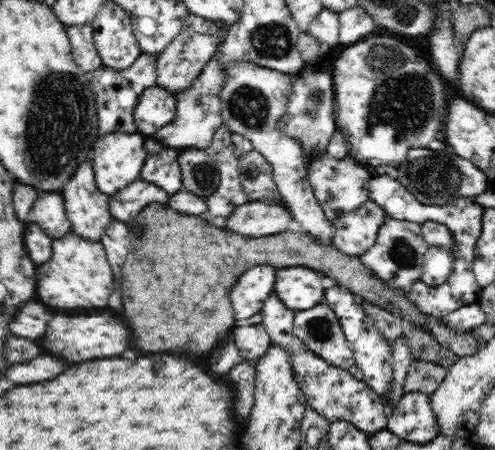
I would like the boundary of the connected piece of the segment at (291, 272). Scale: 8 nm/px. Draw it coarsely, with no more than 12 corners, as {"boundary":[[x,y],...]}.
{"boundary":[[277,270],[273,292],[299,311],[324,302],[316,271]]}

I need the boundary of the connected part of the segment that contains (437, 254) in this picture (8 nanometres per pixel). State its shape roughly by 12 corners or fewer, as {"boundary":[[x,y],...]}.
{"boundary":[[428,247],[420,281],[444,284],[454,271],[454,253]]}

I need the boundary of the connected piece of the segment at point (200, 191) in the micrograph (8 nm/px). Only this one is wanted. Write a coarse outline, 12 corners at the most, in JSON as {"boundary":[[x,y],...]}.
{"boundary":[[178,150],[182,188],[202,198],[220,173],[205,150]]}

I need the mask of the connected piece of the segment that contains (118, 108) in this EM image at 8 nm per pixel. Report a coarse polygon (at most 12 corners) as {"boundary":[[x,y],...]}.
{"boundary":[[156,55],[93,70],[100,135],[138,133],[134,108],[156,87]]}

